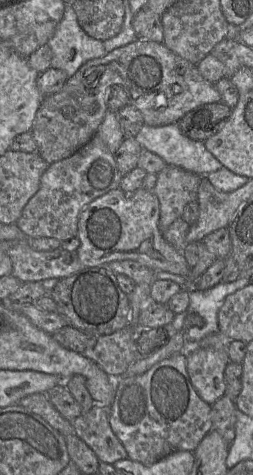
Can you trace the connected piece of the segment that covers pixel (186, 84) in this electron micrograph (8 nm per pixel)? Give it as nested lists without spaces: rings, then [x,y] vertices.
[[[136,38],[103,57],[87,61],[60,91],[44,97],[31,132],[37,152],[49,165],[70,157],[97,133],[108,111],[112,85],[123,86],[129,104],[141,112],[144,124],[154,127],[177,123],[189,111],[221,101],[214,84],[202,77],[196,65],[173,53],[163,43]]]

